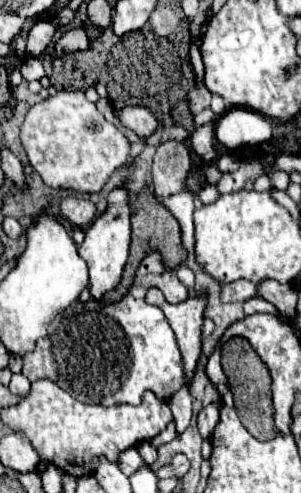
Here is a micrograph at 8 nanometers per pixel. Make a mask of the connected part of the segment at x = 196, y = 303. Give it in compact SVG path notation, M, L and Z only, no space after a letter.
M152 287L147 291L147 303L161 307L165 317L169 319L169 325L173 327L183 353L185 379L191 381L195 363L201 355L201 325L203 325L203 311L207 305L207 297L195 295L187 297L183 303L171 305L167 303L159 289Z

